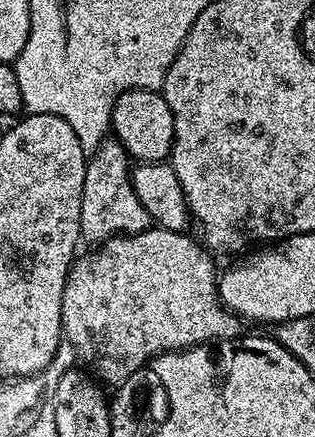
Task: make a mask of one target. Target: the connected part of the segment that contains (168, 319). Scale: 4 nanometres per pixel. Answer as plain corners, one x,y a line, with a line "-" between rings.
157,226
145,228
142,232
137,232
131,236
114,236
111,240
103,240
101,245
95,247
94,252
87,256
79,255
70,266
70,273
66,276
66,285
63,292
62,306
62,336
64,340
74,347
74,355
79,361
82,360
87,369
103,385
117,386
127,383
131,379
133,372
138,372
142,367
149,365
154,357
162,355
163,352
176,352
183,348
195,348
197,344
208,344
211,342
234,342
243,335
243,321
234,315
228,308
223,307
219,301
218,281
219,273
214,273
215,257
201,243
189,240
186,232
173,232
164,230

